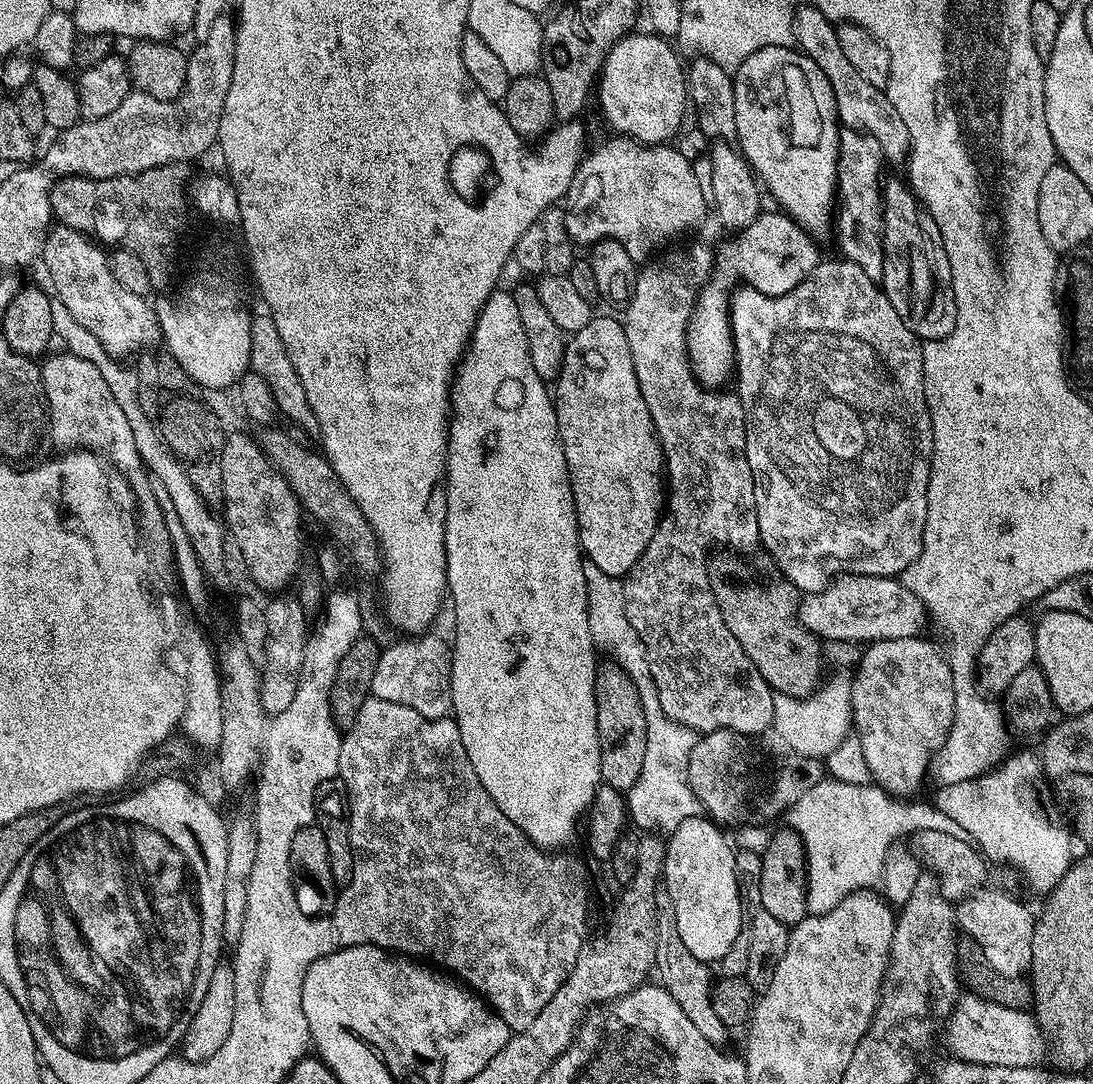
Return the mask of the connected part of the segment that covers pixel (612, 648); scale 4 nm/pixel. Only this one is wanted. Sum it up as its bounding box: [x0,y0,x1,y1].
[582,559,701,834]

